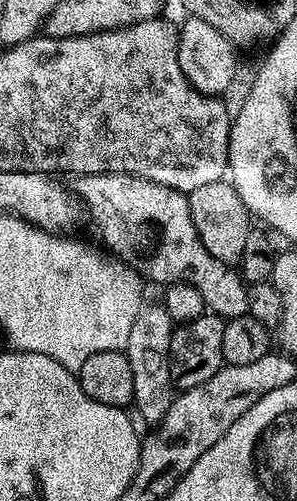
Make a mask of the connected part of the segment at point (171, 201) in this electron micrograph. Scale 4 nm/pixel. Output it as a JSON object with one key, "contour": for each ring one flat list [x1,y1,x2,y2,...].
{"contour":[[130,174,80,176,74,183,74,195,79,195,87,203,104,242,112,248,110,251,134,268,140,277,162,286,183,281,192,284,201,294,204,305,216,316,248,315,248,285,234,267,217,262,217,258,205,250,193,226,184,193]]}

